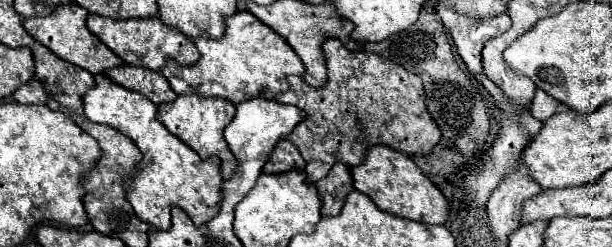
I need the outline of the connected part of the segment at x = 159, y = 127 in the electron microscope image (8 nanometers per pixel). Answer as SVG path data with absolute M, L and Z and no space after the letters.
M94 75L96 85L84 97L84 113L94 123L112 125L126 137L130 137L142 153L142 161L128 171L126 179L126 199L130 201L136 217L144 223L154 225L156 229L171 227L170 211L172 205L184 209L196 225L208 223L218 211L220 203L220 167L216 161L200 159L186 143L176 139L158 119L156 105L136 91L128 91L112 83L106 75Z

